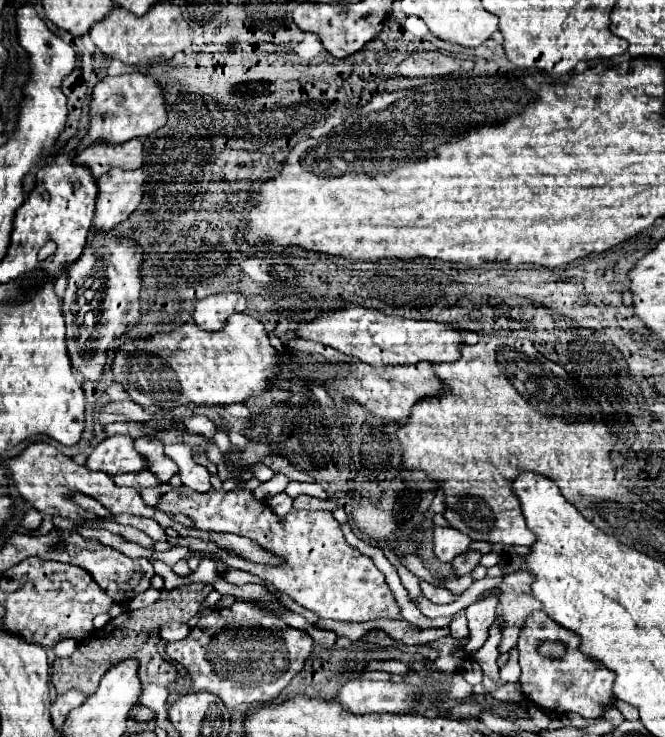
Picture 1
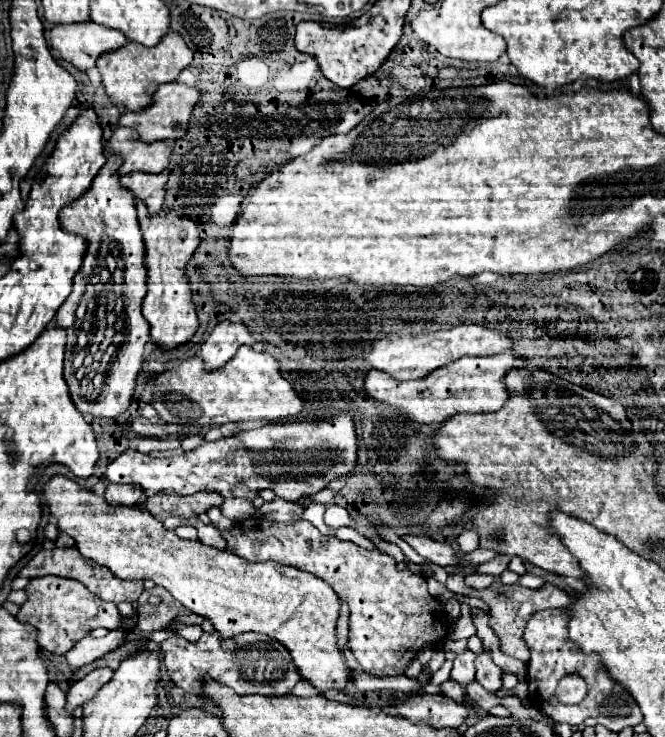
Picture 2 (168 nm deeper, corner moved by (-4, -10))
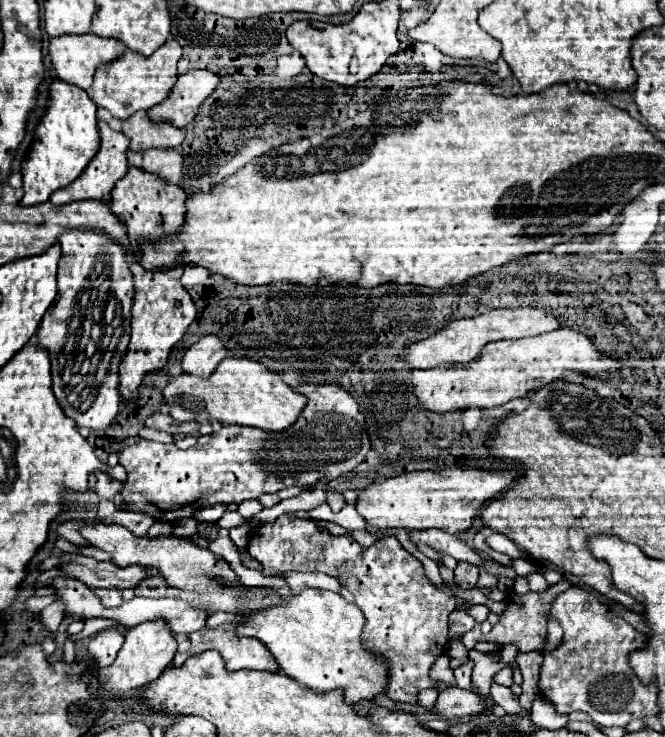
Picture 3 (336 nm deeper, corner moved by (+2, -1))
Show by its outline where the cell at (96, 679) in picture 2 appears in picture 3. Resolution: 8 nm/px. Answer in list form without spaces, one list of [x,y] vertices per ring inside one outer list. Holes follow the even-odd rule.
[[[115,628],[101,630],[97,636],[93,636],[89,642],[89,654],[97,660],[95,668],[109,666],[115,660],[117,652],[121,650],[123,642],[125,642],[125,636],[119,634],[119,630]]]

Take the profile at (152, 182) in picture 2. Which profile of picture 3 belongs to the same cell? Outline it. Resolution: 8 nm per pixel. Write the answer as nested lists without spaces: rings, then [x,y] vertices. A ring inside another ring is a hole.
[[[151,148],[145,152],[127,154],[131,166],[149,170],[153,174],[161,174],[161,178],[169,178],[169,182],[183,184],[183,152],[175,148]]]

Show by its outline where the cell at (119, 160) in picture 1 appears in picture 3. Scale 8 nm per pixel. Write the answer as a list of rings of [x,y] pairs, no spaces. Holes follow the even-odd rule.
[[[137,112],[123,122],[123,134],[131,140],[131,150],[141,152],[153,146],[179,148],[185,134],[173,124],[157,124],[147,112]]]

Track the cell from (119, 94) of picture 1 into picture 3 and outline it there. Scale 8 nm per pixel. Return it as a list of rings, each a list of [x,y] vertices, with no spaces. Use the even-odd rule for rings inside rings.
[[[189,70],[175,82],[169,98],[149,110],[153,122],[169,122],[173,126],[187,126],[195,120],[199,106],[219,86],[219,76],[209,70]]]

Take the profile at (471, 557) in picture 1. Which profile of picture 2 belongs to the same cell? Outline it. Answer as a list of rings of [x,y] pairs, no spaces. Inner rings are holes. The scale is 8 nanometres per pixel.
[[[469,573],[469,575],[465,575],[465,585],[473,587],[473,589],[489,587],[495,581],[497,581],[497,577],[493,577],[493,575],[483,575],[483,573]]]

